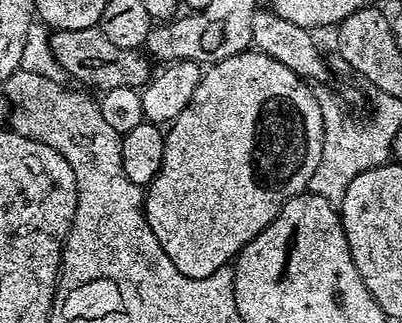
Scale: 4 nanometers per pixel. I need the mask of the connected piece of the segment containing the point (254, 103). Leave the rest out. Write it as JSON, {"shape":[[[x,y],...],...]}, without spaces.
{"shape":[[[256,50],[240,52],[231,58],[223,58],[223,62],[210,64],[204,69],[202,80],[191,97],[191,102],[178,117],[173,119],[165,132],[165,149],[163,150],[163,166],[157,177],[150,182],[145,192],[145,217],[155,234],[159,238],[159,246],[175,262],[175,270],[179,274],[187,274],[187,278],[207,278],[215,274],[215,270],[226,267],[236,261],[237,256],[250,244],[257,235],[283,210],[283,206],[291,198],[300,196],[308,189],[311,178],[319,166],[319,158],[323,154],[323,114],[317,101],[317,92],[314,91],[300,76],[296,76],[283,62],[274,56],[268,56]]]}

